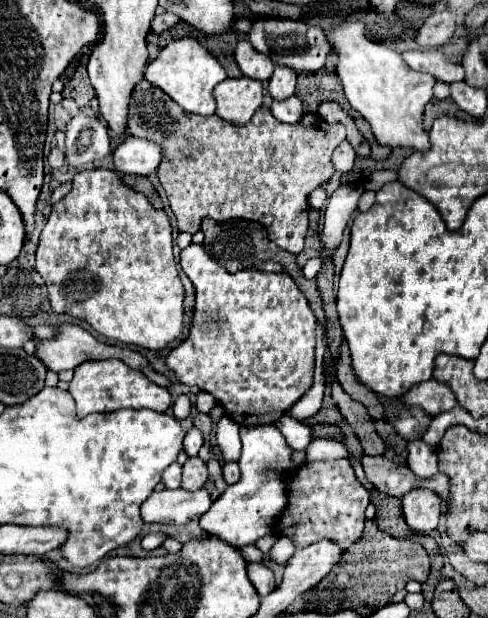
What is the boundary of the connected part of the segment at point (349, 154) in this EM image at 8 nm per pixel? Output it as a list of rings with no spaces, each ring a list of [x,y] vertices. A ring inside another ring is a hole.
[[[343,141],[343,143],[337,145],[337,149],[333,151],[331,161],[333,161],[333,167],[335,167],[337,171],[345,173],[345,171],[351,171],[355,157],[357,157],[357,155],[355,155],[355,149],[351,147],[351,143]]]

